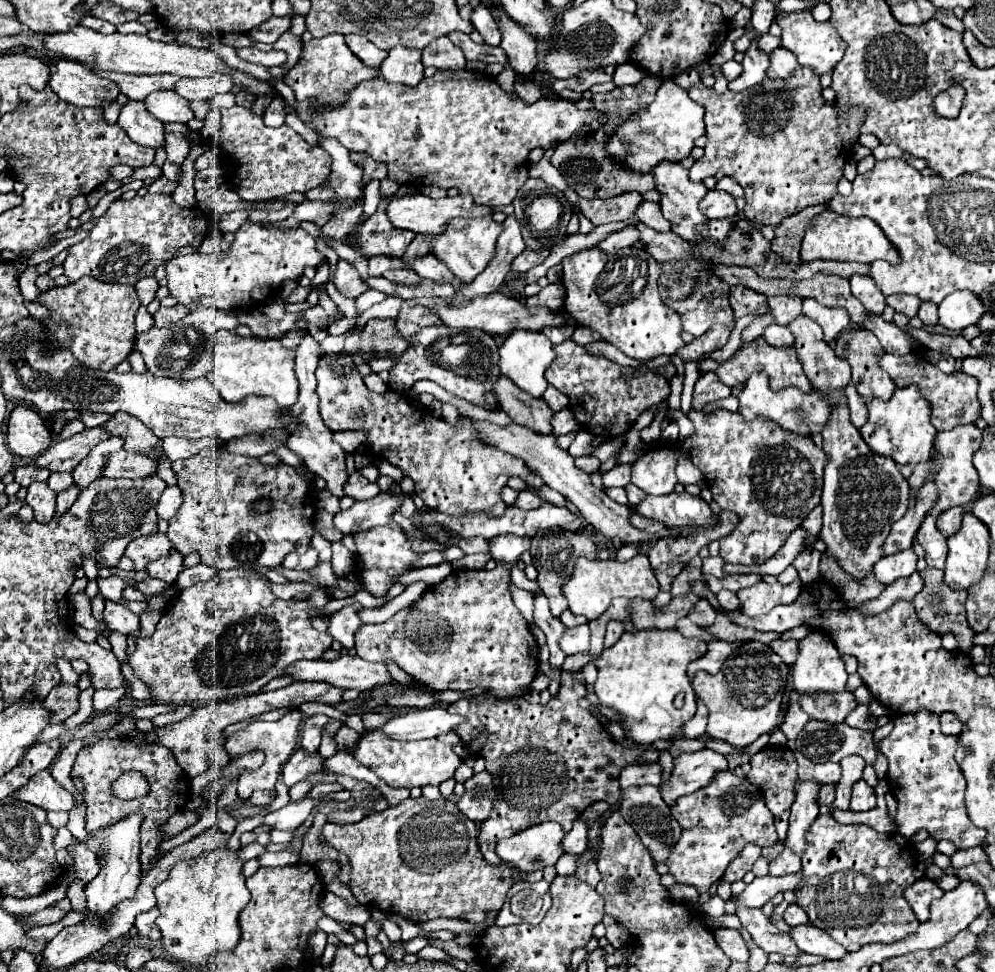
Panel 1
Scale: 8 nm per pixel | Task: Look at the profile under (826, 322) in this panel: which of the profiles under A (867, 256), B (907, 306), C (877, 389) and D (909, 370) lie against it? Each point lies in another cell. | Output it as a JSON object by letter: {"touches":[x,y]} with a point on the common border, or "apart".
{"A":"apart","B":"apart","C":{"touches":[842,331]},"D":"apart"}

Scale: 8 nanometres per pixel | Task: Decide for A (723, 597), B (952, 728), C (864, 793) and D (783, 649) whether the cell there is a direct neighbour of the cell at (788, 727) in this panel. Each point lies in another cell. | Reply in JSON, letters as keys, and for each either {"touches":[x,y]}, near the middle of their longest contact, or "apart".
{"A":"apart","B":"apart","C":"apart","D":"apart"}

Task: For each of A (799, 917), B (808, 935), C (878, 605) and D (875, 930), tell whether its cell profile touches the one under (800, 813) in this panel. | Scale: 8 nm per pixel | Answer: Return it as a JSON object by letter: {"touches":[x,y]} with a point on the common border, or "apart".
{"A":"apart","B":"apart","C":"apart","D":{"touches":[806,835]}}

